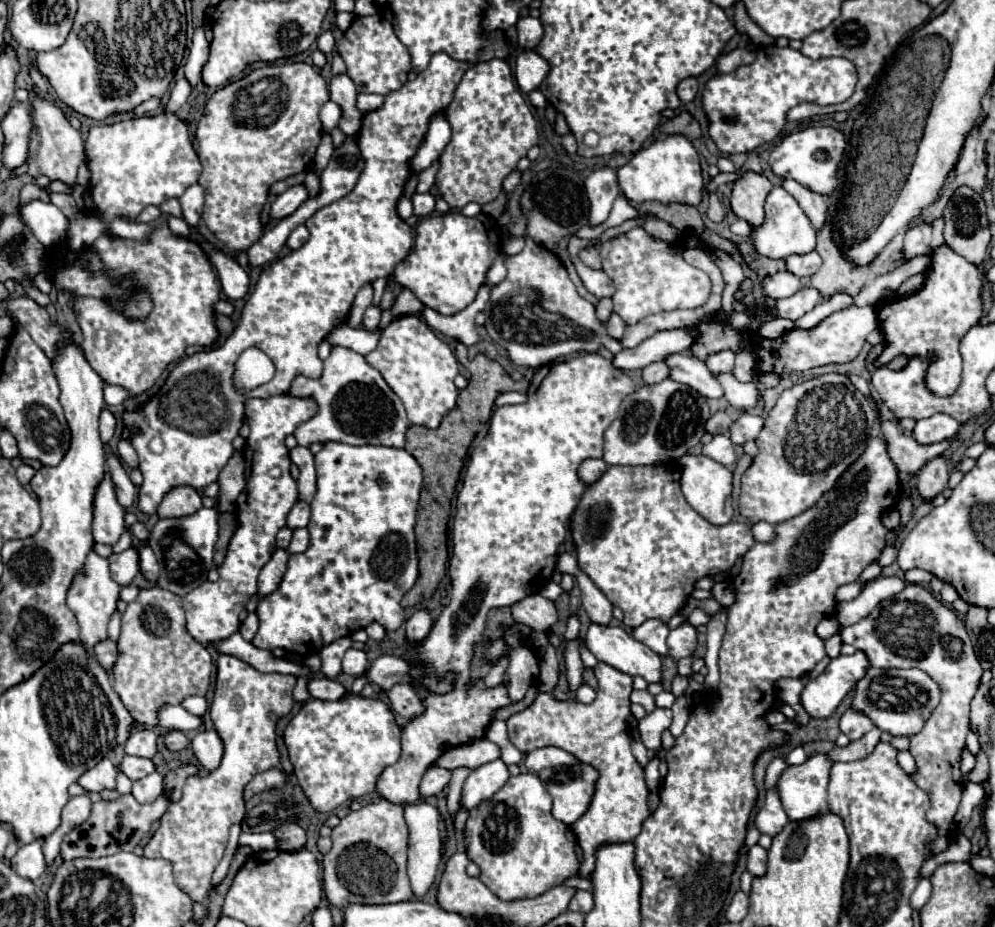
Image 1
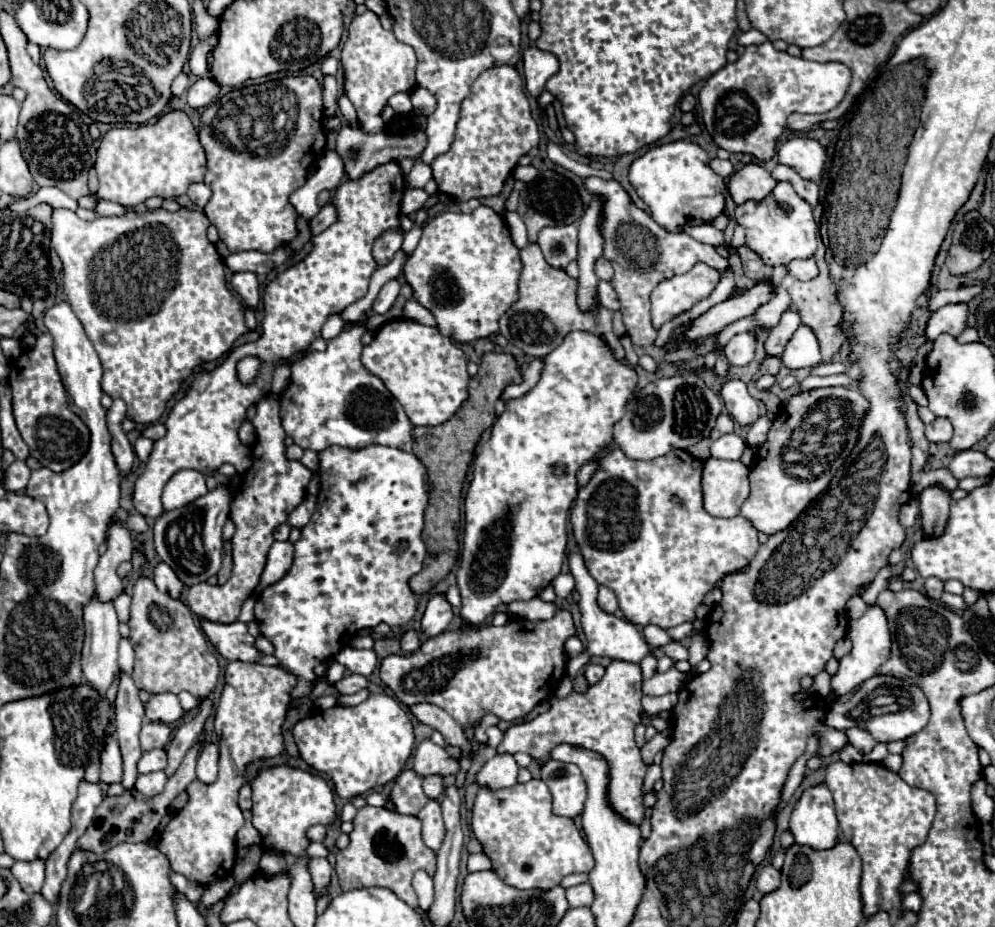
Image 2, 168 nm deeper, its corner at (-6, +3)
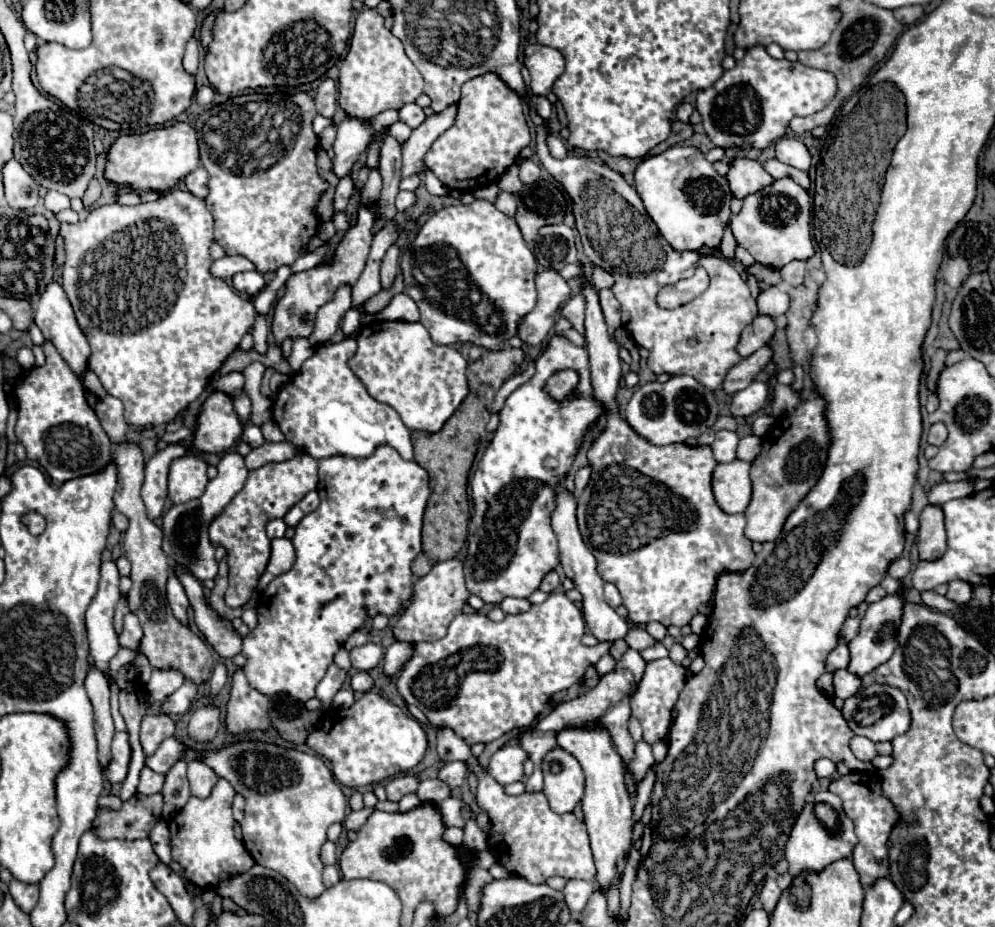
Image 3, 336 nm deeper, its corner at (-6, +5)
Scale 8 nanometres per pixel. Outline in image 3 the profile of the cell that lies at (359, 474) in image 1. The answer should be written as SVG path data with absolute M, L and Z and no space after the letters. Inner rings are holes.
M379 446L371 456L367 458L349 458L349 456L329 456L329 458L321 458L319 460L319 484L317 484L317 492L321 498L321 504L315 512L307 514L295 528L295 536L293 536L293 546L297 552L297 560L293 564L293 568L281 576L277 576L267 590L259 596L257 602L257 616L259 616L259 624L257 628L243 638L243 656L247 658L247 664L243 666L247 680L253 688L257 688L259 692L273 696L273 694L289 694L301 702L307 702L315 696L315 686L319 684L319 680L325 676L327 668L333 662L333 656L337 654L337 650L343 646L343 642L349 638L349 634L353 634L355 630L359 630L367 618L373 618L377 614L385 614L387 618L399 614L407 600L411 600L411 588L413 588L413 574L411 574L411 562L421 554L421 533L423 526L423 515L429 498L429 476L428 473L415 462L415 460L403 460L399 456L399 452L391 446Z

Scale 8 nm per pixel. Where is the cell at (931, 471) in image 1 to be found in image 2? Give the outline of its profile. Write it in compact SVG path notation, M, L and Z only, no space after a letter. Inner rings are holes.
M939 486L925 488L921 492L919 502L921 502L923 536L925 538L941 536L945 526L947 526L947 518L949 518L949 504L951 504L949 492L939 488Z

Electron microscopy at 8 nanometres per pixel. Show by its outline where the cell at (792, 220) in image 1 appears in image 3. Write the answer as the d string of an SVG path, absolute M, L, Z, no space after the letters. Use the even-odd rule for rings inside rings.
M791 178L775 180L761 192L749 194L743 198L743 208L737 216L731 218L731 230L745 250L751 252L755 262L783 268L791 260L807 260L813 256L811 240L811 198L807 190L795 184Z

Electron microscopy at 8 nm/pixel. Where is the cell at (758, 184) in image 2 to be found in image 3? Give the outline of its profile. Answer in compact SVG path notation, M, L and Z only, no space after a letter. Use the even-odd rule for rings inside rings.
M737 158L727 172L727 180L735 198L745 198L747 194L767 188L767 184L773 184L773 178L765 172L765 168L749 158Z

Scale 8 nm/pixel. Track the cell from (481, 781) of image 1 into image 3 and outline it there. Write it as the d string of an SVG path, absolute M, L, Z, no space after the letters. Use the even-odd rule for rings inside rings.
M507 744L499 748L489 762L489 774L499 784L511 784L523 780L523 762L527 760L527 752L517 744Z

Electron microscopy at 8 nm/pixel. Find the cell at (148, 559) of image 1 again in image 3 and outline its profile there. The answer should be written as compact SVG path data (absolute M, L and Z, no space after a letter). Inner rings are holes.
M171 574L169 580L167 580L167 600L169 600L169 606L171 606L173 614L175 614L183 624L187 624L189 600L187 600L187 594L183 592L183 586L179 584L179 578L177 578L175 574Z

